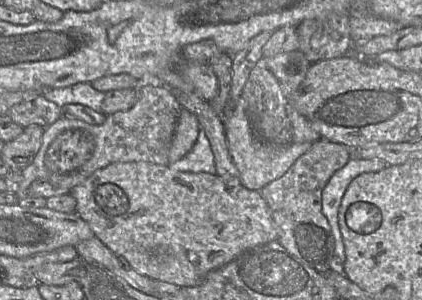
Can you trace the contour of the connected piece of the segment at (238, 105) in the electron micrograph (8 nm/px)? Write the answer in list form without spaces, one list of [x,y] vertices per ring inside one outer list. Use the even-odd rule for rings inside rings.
[[[242,97],[223,115],[223,124],[228,143],[228,151],[238,169],[243,186],[261,191],[268,183],[282,177],[296,160],[312,146],[311,142],[274,145],[259,140],[253,133]]]

